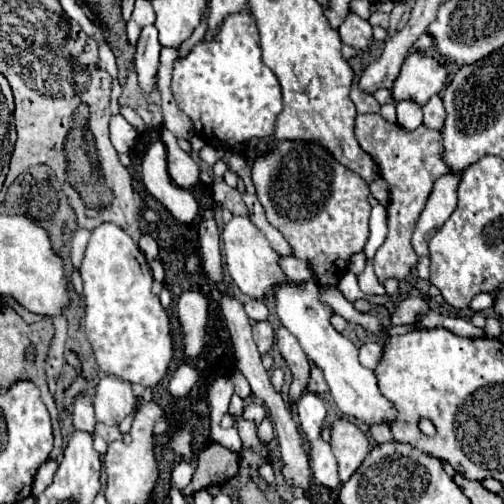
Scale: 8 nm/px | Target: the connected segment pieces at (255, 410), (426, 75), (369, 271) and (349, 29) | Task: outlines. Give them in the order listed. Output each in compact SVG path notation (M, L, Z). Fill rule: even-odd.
M250 403L250 405L244 409L244 413L242 413L244 419L254 421L254 423L260 423L260 421L264 419L264 415L266 415L264 407L262 407L262 405L256 405L256 403Z
M412 51L402 65L402 71L392 87L392 95L396 103L410 99L418 105L424 105L432 95L438 95L446 83L448 69L444 63L422 55L420 51Z
M372 261L366 263L366 269L364 269L364 275L358 277L358 283L360 283L360 289L366 293L366 295L384 295L384 287L378 283L376 275L374 275L374 269L372 269Z
M350 13L346 15L344 23L338 27L338 33L342 37L342 43L360 49L360 51L370 51L374 39L372 39L372 27L366 19Z

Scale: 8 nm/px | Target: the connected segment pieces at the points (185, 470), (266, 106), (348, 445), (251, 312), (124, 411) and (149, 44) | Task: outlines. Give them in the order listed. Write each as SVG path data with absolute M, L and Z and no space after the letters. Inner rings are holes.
M182 461L182 463L178 463L178 465L174 467L174 471L172 471L172 483L174 483L178 489L184 489L184 487L190 483L192 475L194 475L194 467L192 467L190 463Z
M250 13L230 15L220 27L214 41L198 43L186 59L178 59L174 63L172 75L172 93L180 105L180 109L192 119L194 133L212 145L226 145L232 151L246 151L246 147L236 147L238 143L246 143L252 137L268 139L274 131L276 117L282 111L282 93L280 83L270 67L262 61L262 49L258 43L258 27Z
M336 419L332 425L332 451L338 459L338 475L340 481L346 483L354 471L362 465L364 457L370 453L370 443L366 435L350 421Z
M250 299L248 303L244 303L244 309L246 309L248 317L254 321L266 321L268 319L268 309L260 299Z
M106 375L100 379L94 395L96 421L106 425L118 425L134 407L132 385L124 379Z
M146 25L140 33L138 45L136 45L136 73L140 87L148 93L152 85L156 83L156 71L158 71L158 57L160 57L160 43L158 43L158 31L154 25Z

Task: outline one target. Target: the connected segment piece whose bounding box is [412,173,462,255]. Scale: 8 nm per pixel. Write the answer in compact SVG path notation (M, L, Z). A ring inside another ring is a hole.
M446 173L434 183L426 209L420 215L420 221L414 229L412 247L416 255L428 255L428 239L446 223L446 219L456 209L456 203L458 203L456 189L460 185L460 179L462 179L462 173L460 175Z

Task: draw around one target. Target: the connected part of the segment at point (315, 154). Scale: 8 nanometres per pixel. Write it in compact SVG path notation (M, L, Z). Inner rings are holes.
M278 141L268 155L260 155L254 159L252 167L252 183L256 187L256 197L264 207L266 219L272 227L276 227L292 247L292 255L310 265L314 279L320 287L336 287L338 279L348 271L348 259L354 253L360 253L368 241L368 183L338 163L324 147L310 141Z

